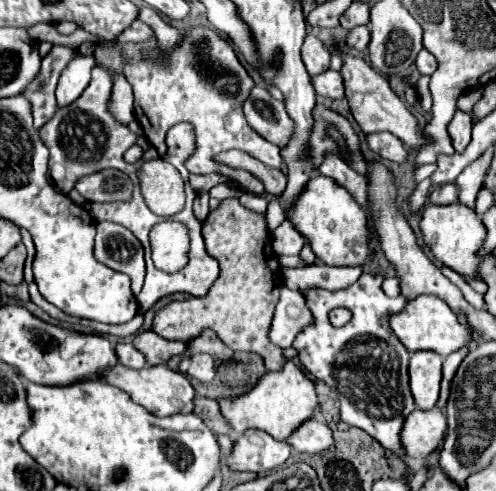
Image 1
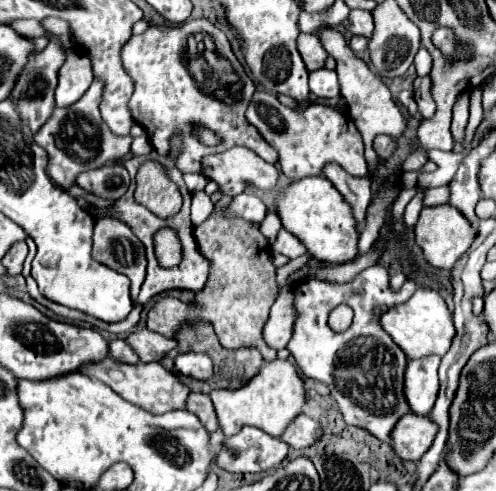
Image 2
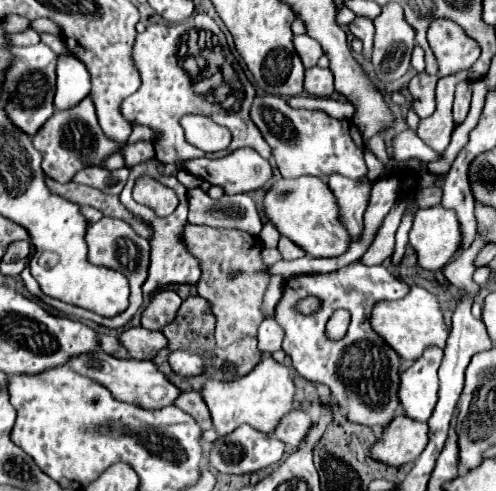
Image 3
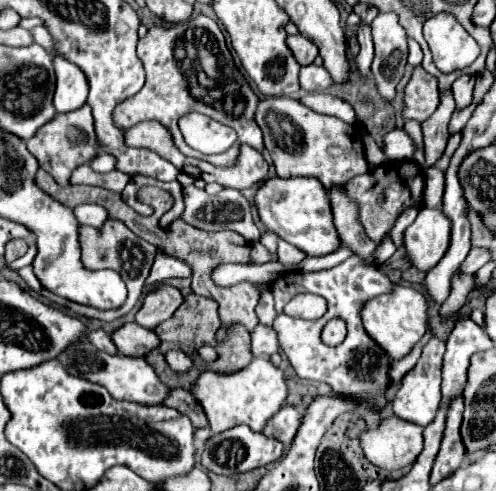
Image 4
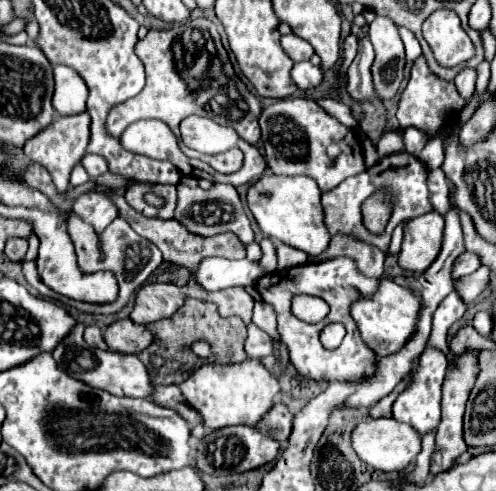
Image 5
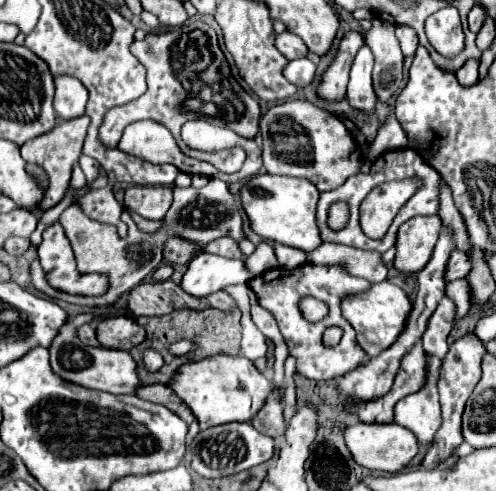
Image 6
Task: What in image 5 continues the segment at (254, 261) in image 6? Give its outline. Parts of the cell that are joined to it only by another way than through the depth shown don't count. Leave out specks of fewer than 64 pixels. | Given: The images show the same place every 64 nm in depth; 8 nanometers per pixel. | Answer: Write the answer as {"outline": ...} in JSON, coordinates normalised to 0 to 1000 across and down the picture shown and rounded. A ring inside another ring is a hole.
{"outline":[[[532,485],[532,489],[524,493],[524,505],[528,505],[528,525],[520,530],[520,542],[528,542],[528,546],[540,550],[540,554],[556,550],[556,509],[552,509],[548,489]]]}

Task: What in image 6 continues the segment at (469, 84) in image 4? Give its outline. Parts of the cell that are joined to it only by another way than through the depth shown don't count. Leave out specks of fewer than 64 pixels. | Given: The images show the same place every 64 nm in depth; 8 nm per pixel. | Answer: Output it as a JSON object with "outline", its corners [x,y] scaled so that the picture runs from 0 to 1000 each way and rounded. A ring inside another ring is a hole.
{"outline":[[[960,118],[940,122],[935,134],[927,143],[919,143],[919,159],[927,163],[927,171],[935,171],[935,175],[956,171],[964,163],[964,134],[968,134],[968,122],[960,122]]]}

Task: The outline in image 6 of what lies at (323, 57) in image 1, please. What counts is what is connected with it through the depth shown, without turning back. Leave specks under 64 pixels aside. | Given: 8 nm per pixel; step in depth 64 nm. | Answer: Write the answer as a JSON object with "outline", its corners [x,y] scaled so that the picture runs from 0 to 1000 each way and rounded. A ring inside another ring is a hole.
{"outline":[[[569,65],[556,73],[556,98],[565,110],[573,110],[581,122],[593,122],[593,118],[605,118],[605,114],[617,114],[617,90],[589,65]]]}

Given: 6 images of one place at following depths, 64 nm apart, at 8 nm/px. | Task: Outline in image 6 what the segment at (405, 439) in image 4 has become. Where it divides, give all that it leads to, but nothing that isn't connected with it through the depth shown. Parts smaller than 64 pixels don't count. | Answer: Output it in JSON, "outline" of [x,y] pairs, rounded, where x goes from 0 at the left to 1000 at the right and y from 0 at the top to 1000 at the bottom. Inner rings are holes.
{"outline":[[[722,859],[714,868],[698,868],[694,900],[698,900],[702,916],[710,921],[710,933],[718,945],[726,945],[742,957],[766,957],[766,961],[802,961],[843,925],[839,892],[831,888],[831,880],[823,880],[819,872],[806,872],[802,864]]]}

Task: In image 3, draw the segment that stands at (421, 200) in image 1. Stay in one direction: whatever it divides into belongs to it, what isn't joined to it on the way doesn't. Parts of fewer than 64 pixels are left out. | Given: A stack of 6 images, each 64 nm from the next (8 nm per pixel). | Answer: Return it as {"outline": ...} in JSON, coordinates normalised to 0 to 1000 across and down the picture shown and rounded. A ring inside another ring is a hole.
{"outline":[[[817,432],[806,460],[796,477],[796,509],[788,521],[788,532],[794,542],[804,542],[817,517],[817,505],[823,497],[823,477],[835,450],[831,432]]]}

